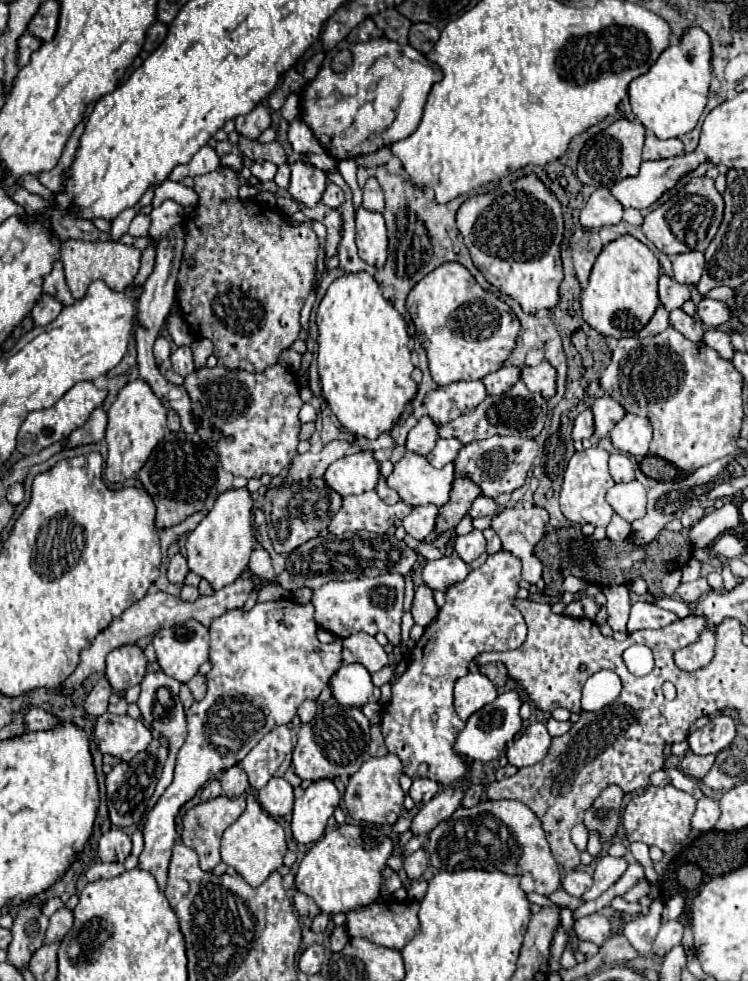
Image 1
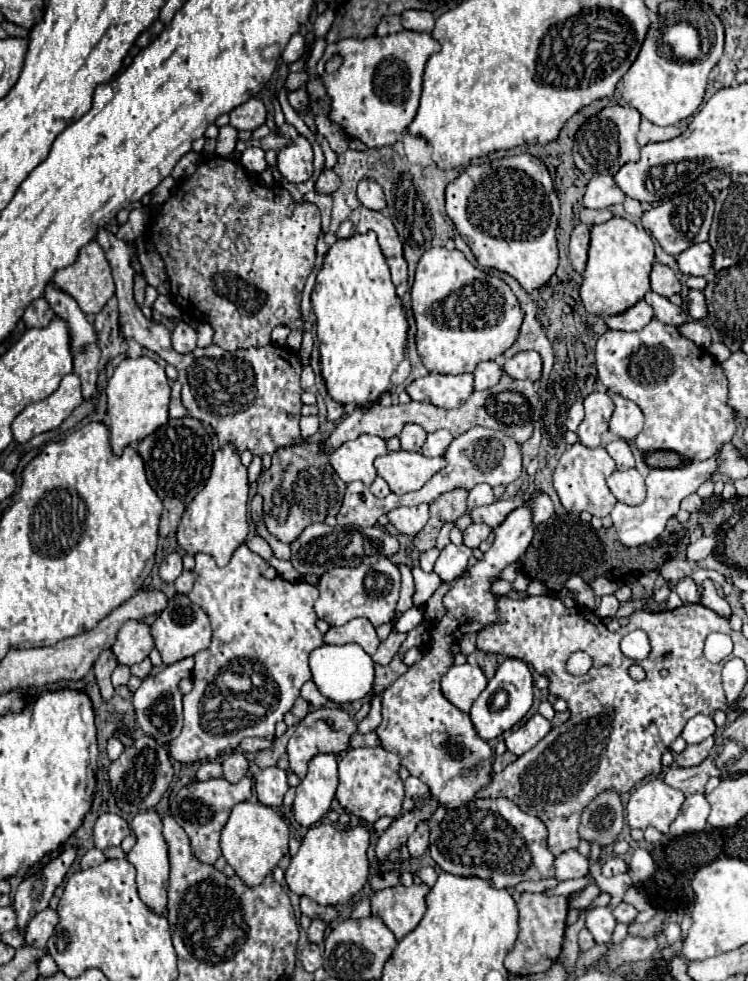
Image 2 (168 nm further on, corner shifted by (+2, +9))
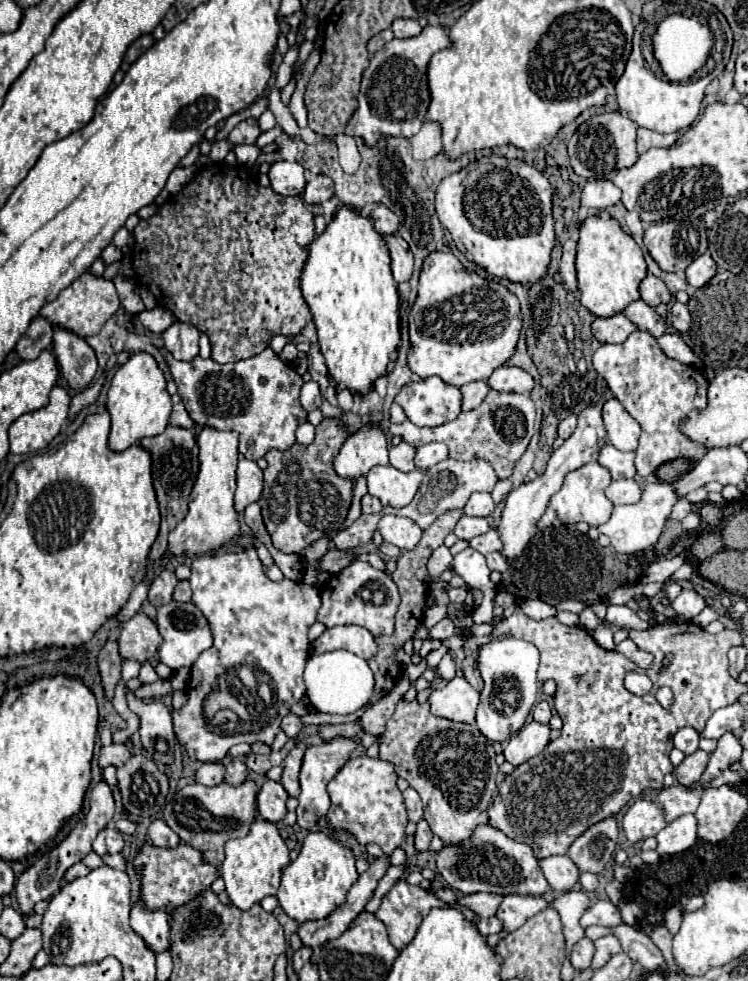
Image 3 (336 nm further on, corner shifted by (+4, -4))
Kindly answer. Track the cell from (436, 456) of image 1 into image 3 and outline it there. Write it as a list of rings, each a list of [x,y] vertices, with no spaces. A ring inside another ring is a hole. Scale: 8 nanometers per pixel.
[[[429,442],[429,444],[417,448],[415,466],[421,470],[427,470],[445,458],[447,458],[447,446],[443,442]]]

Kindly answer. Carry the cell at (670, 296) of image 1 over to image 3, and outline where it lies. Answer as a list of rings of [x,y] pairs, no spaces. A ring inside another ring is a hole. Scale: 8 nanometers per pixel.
[[[647,274],[643,278],[643,282],[639,284],[639,292],[641,292],[641,298],[651,306],[659,306],[659,304],[667,304],[671,300],[671,292],[667,290],[665,282],[655,278],[653,274]]]

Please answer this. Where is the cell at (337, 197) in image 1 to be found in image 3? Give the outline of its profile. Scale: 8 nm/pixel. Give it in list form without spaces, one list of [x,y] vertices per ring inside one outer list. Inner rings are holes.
[[[319,174],[319,176],[315,176],[313,180],[307,182],[305,192],[303,192],[303,200],[307,204],[321,204],[321,202],[329,200],[333,196],[333,192],[335,192],[333,180],[325,174]]]

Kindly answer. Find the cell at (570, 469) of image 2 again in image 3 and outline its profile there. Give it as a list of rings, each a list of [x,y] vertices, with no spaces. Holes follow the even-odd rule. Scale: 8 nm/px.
[[[589,462],[565,476],[565,482],[557,494],[551,496],[549,506],[557,512],[563,524],[587,522],[591,526],[605,524],[613,512],[613,502],[605,496],[605,488],[611,484],[611,476],[605,468],[599,468],[597,462]]]

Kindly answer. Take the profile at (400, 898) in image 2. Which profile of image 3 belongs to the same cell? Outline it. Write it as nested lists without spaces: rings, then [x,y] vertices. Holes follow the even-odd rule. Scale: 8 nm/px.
[[[399,880],[399,882],[393,886],[393,890],[383,898],[383,902],[381,902],[379,910],[375,912],[375,916],[387,926],[391,944],[393,944],[397,950],[403,950],[403,948],[415,938],[415,932],[417,932],[421,920],[429,914],[429,910],[431,910],[433,906],[441,906],[441,908],[443,908],[443,906],[451,906],[451,908],[457,908],[457,910],[461,910],[461,914],[463,914],[465,920],[477,922],[477,914],[475,914],[471,908],[459,904],[457,900],[453,900],[451,904],[447,904],[447,902],[439,900],[431,890],[423,890],[423,888],[419,888],[419,886],[411,886],[411,884],[407,884],[405,880]]]

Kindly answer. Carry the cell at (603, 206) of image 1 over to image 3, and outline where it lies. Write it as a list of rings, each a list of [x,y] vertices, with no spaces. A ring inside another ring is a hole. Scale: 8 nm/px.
[[[589,180],[581,192],[581,206],[607,208],[621,200],[621,190],[611,180]]]

